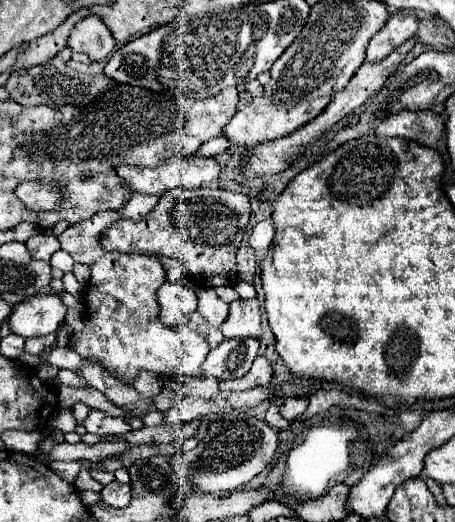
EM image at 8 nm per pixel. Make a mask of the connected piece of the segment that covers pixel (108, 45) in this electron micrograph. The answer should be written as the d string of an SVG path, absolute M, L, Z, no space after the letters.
M88 16L74 26L68 38L68 46L74 52L88 54L92 60L104 60L114 50L116 40L98 16Z

